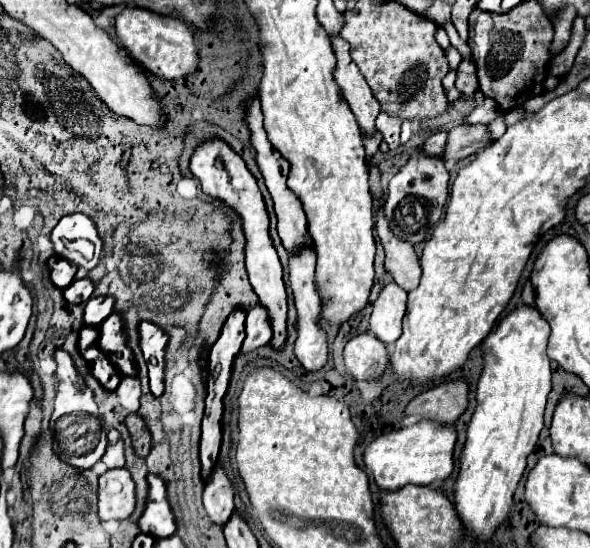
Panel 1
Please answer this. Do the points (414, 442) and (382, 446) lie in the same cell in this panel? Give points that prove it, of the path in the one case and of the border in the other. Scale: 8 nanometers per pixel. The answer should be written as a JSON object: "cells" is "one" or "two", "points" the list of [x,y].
{"cells":"one","points":[[398,445]]}

